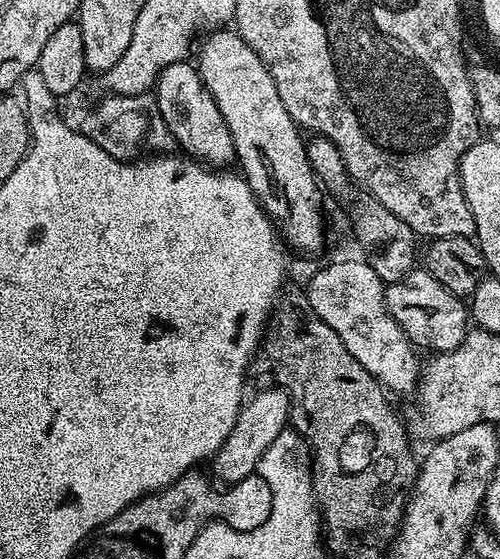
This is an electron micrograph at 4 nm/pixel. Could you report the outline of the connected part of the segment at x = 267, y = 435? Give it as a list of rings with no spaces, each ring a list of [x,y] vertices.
[[[271,385],[271,388],[259,392],[252,398],[250,396],[244,402],[233,432],[226,438],[211,463],[214,473],[225,481],[224,484],[238,483],[258,470],[262,453],[269,449],[269,445],[277,439],[279,433],[286,430],[290,422],[290,408],[290,395],[277,385]]]

